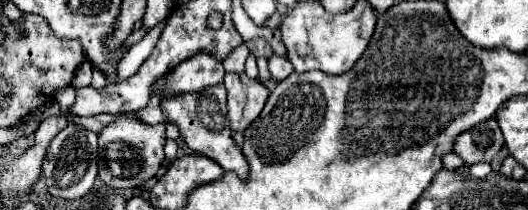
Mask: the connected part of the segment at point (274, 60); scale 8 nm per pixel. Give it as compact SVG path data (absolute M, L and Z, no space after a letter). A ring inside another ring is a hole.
M271 55L269 59L269 73L271 73L271 79L275 81L283 81L285 77L289 77L293 73L293 67L291 63L287 61L287 57L281 57L281 55Z

